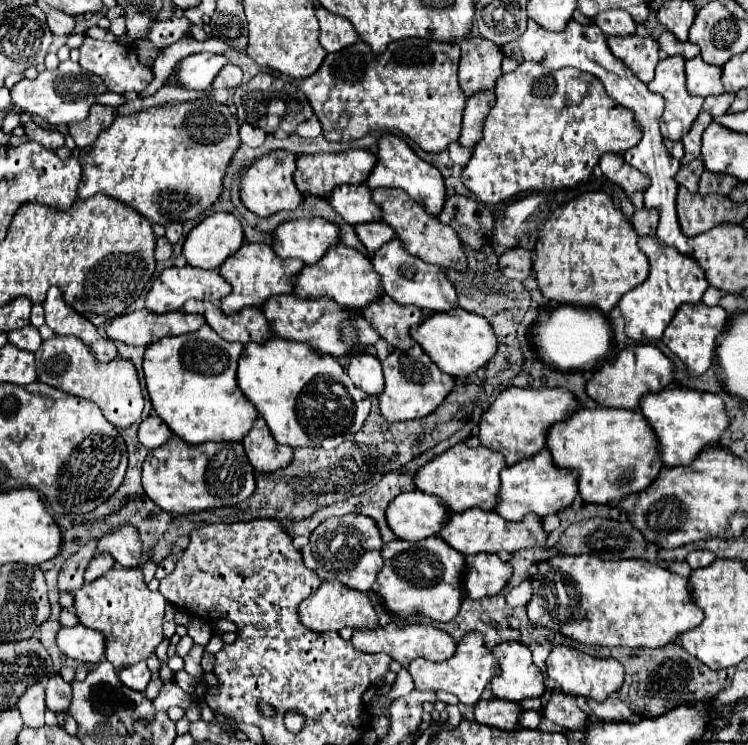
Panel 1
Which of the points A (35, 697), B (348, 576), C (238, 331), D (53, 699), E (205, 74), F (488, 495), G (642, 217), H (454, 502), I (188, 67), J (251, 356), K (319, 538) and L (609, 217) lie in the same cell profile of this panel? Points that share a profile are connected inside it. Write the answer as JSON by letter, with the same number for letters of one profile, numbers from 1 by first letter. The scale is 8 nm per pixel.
{"A":1,"B":2,"C":3,"D":4,"E":5,"F":6,"G":7,"H":6,"I":5,"J":8,"K":2,"L":9}

